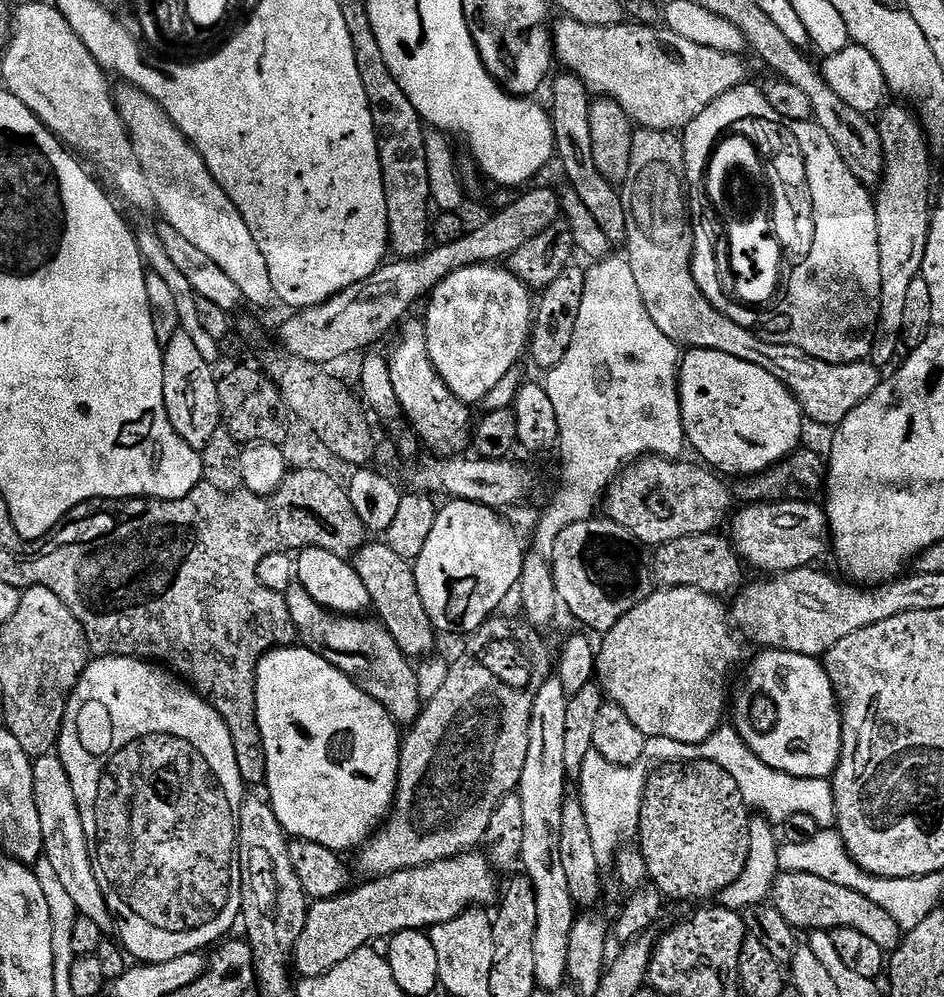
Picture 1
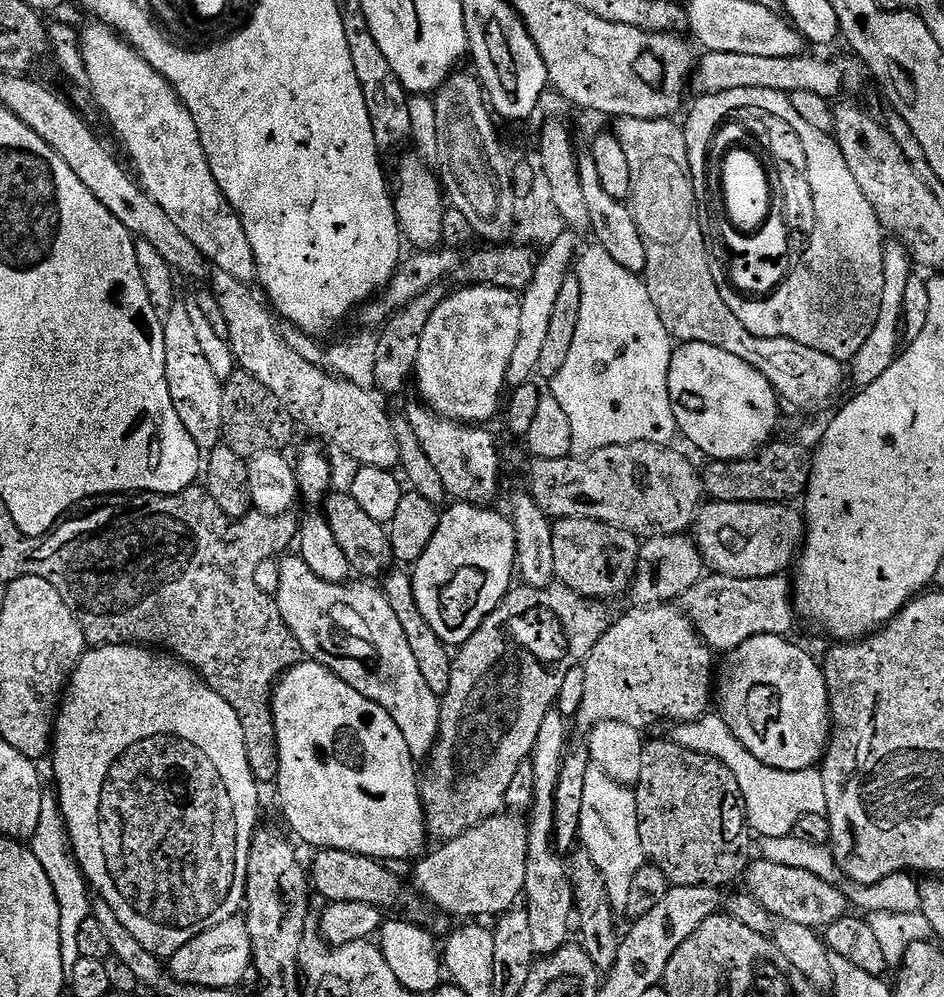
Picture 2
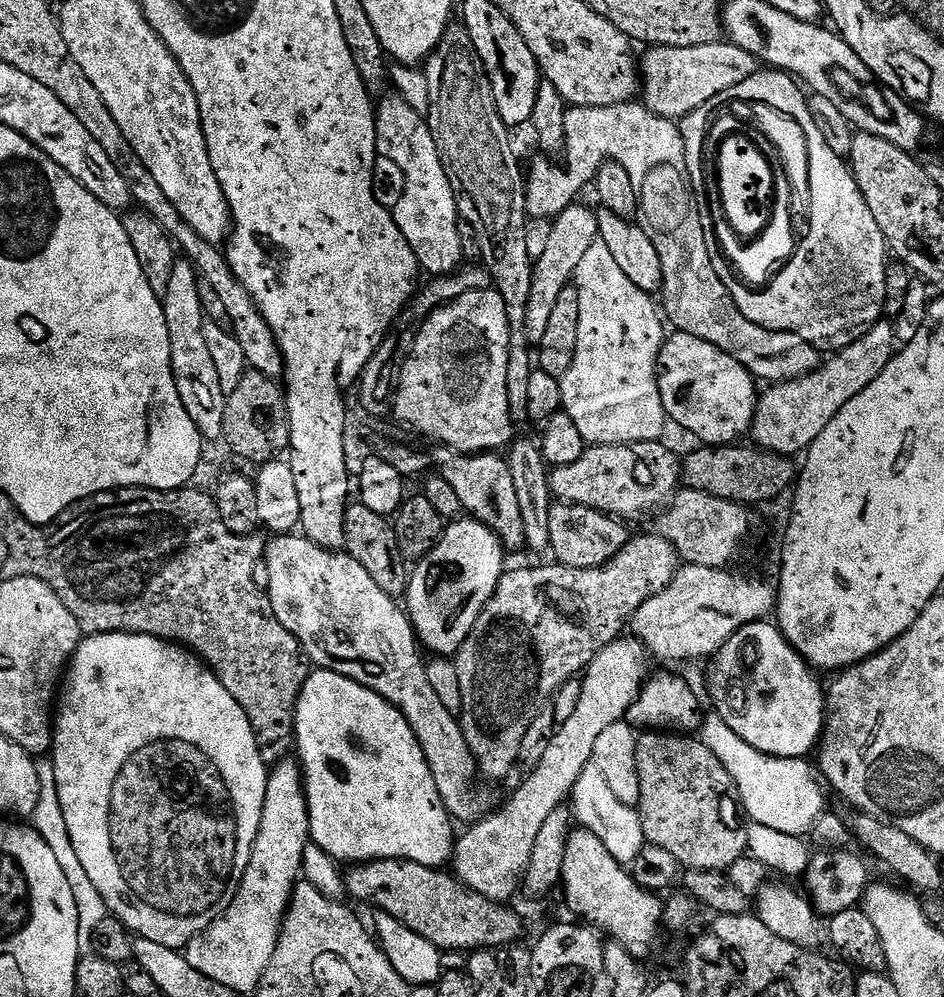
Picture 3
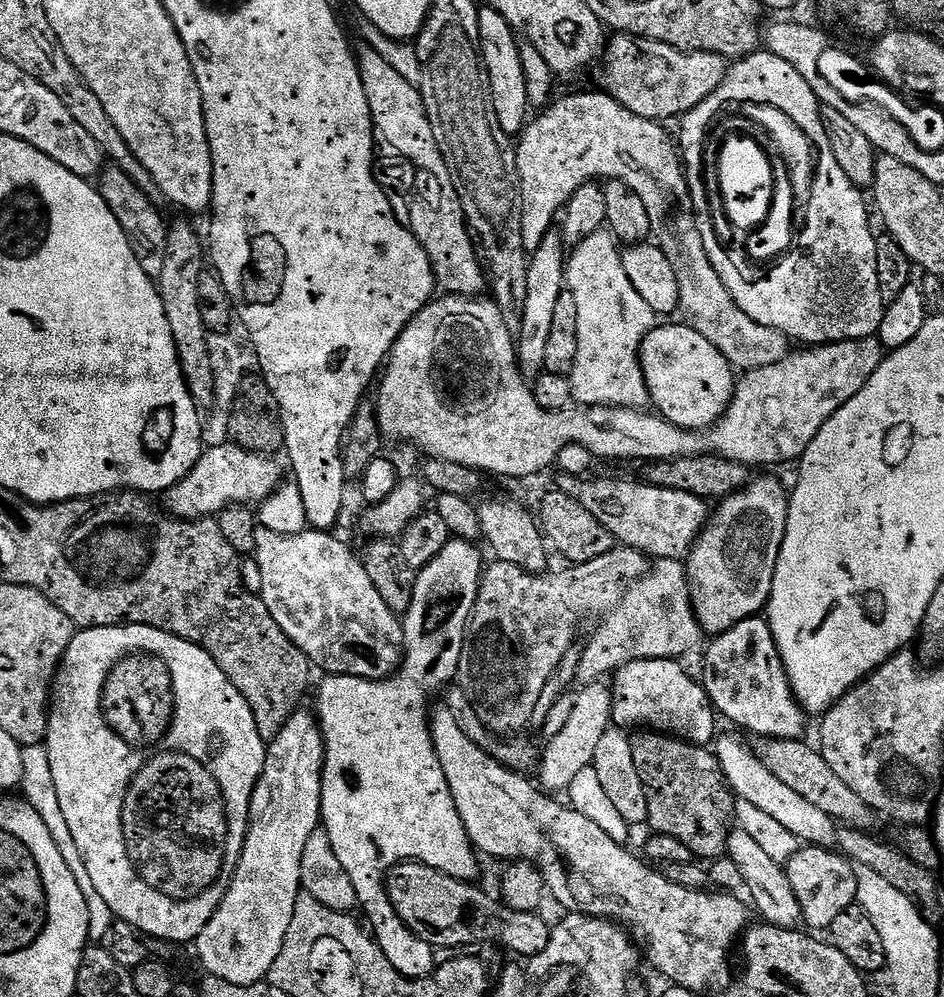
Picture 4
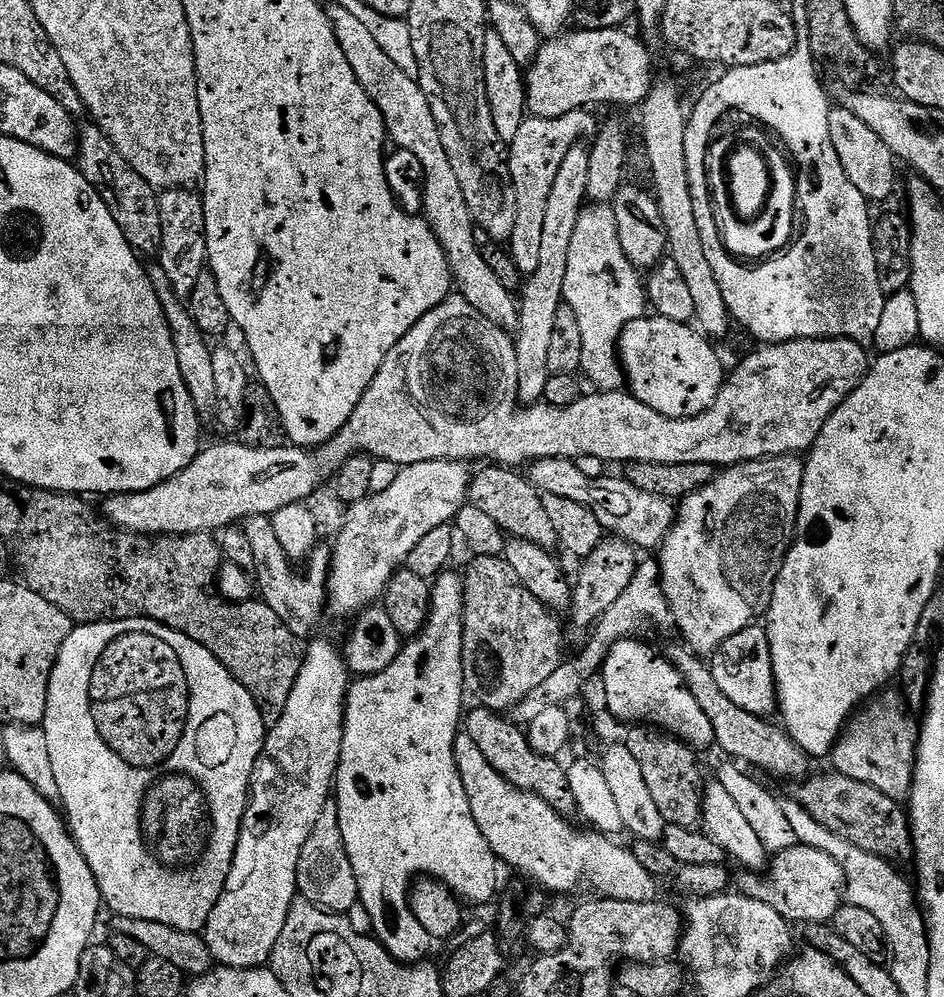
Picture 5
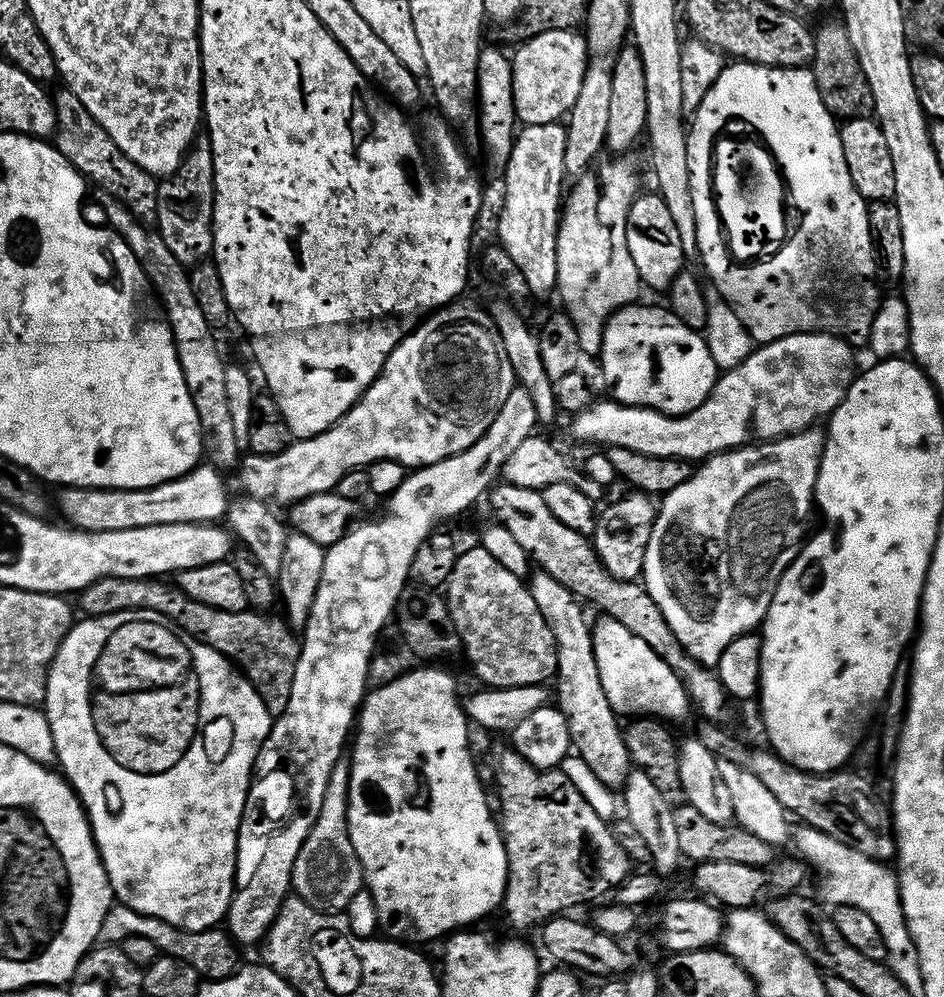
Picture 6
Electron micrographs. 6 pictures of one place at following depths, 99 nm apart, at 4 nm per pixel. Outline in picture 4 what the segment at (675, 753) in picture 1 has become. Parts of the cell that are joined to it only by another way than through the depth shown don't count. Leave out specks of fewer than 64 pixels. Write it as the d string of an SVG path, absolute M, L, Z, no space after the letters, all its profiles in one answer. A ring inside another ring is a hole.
M723 736L715 741L714 751L724 776L728 779L728 787L739 799L752 802L754 806L758 806L758 810L770 814L770 818L775 818L780 825L786 826L786 830L790 830L790 834L797 836L805 845L835 845L837 821L822 814L818 806L806 802L802 794L794 794L790 786L778 782L778 778L774 778L774 774L770 774L770 770L762 766L762 762L754 755L747 743L743 744L736 736Z

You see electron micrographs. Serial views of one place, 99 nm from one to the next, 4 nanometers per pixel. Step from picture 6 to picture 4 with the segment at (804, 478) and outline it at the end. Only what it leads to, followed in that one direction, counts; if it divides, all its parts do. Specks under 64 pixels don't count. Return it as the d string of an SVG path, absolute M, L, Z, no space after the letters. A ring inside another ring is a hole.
M760 476L757 480L756 477L749 479L742 491L730 494L715 505L708 523L686 557L688 579L692 585L692 606L705 633L725 632L738 622L749 620L751 616L767 609L774 582L774 570L778 566L778 554L782 550L786 534L789 495L789 489L784 489L782 481L775 480L772 476Z

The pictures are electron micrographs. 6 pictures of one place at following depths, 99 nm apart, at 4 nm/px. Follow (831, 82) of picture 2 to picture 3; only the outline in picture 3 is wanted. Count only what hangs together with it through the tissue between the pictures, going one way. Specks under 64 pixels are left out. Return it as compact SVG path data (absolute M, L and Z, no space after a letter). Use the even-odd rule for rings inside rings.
M731 42L681 48L652 46L645 52L648 53L642 56L642 103L655 116L677 122L710 102L710 98L718 98L718 94L746 82L758 70L758 58Z

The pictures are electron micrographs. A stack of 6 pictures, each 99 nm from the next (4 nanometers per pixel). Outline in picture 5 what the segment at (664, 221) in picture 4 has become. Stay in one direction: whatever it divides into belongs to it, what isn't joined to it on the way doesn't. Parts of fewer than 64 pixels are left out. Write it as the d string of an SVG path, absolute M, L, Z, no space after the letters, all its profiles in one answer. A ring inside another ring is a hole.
M587 111L562 114L558 118L532 116L522 122L522 130L510 141L508 165L510 178L518 198L518 218L514 218L514 234L510 241L510 255L521 274L538 270L540 247L542 247L542 225L546 219L546 202L550 202L550 186L558 178L562 158L581 139L583 132L592 128L592 120Z

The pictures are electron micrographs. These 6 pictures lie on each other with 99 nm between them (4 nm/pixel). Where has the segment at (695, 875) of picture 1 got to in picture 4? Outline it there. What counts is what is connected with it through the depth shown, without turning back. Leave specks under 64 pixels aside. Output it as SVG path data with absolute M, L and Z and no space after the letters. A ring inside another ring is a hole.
M651 730L637 731L630 739L630 751L634 753L634 766L646 790L647 827L652 828L655 834L678 838L678 842L682 842L682 846L689 848L693 857L701 861L712 862L717 857L723 857L728 850L728 833L734 824L734 793L728 787L728 779L724 776L715 751Z

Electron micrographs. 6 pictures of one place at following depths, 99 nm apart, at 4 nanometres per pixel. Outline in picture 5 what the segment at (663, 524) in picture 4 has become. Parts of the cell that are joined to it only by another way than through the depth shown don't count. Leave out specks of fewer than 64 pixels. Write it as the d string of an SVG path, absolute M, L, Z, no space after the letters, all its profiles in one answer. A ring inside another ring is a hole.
M542 458L533 460L526 472L527 479L536 486L536 491L544 496L570 498L570 502L578 502L586 506L598 518L605 533L621 536L637 549L659 549L668 537L672 523L676 521L677 509L673 501L662 498L658 494L646 494L646 490L638 490L629 480L619 475L605 474L598 478L586 478L574 460L566 458Z

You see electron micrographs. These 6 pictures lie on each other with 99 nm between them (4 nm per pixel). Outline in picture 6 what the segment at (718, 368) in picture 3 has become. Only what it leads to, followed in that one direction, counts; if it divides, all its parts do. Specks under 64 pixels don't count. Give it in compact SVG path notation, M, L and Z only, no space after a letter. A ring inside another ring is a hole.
M637 302L620 308L608 319L604 347L598 357L604 363L604 380L612 391L611 399L631 408L652 408L663 416L685 416L710 398L718 379L718 369L708 349L707 339L697 329L686 326L667 307L643 308Z

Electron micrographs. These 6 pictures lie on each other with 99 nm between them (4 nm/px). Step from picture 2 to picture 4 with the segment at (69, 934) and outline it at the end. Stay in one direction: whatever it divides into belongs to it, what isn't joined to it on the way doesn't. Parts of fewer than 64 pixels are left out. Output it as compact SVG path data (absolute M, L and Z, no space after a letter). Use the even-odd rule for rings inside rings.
M35 744L29 748L21 747L22 754L22 778L20 779L19 791L23 799L38 812L42 822L46 822L46 830L50 830L50 838L58 845L62 858L66 858L66 866L74 874L82 894L86 898L86 910L88 911L88 939L92 942L103 942L106 938L106 930L110 930L113 922L113 914L110 906L102 902L102 898L94 890L94 882L90 882L90 874L86 874L86 866L82 854L78 854L78 845L70 834L70 826L62 815L62 805L58 802L58 790L54 790L54 770L50 770L50 754L44 744Z

